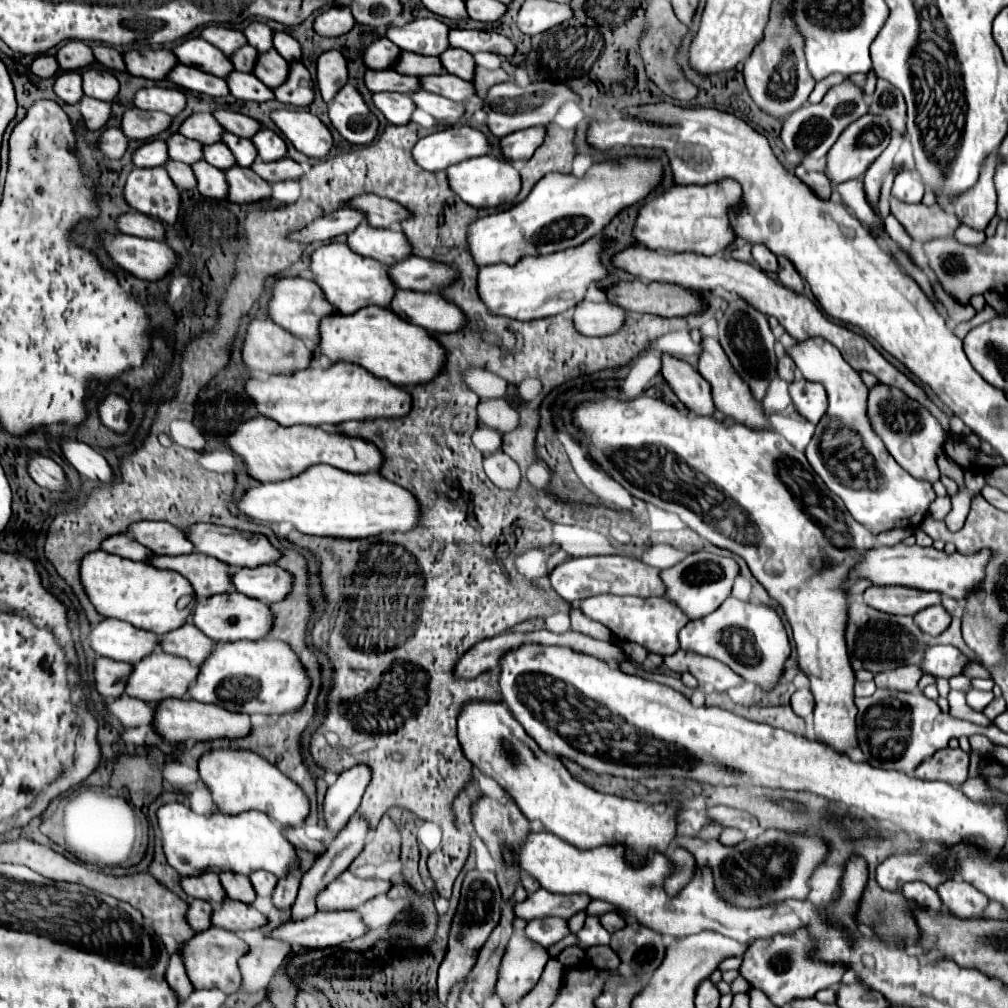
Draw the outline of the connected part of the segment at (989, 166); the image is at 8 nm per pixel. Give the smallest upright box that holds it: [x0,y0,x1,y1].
[950,153,998,229]

